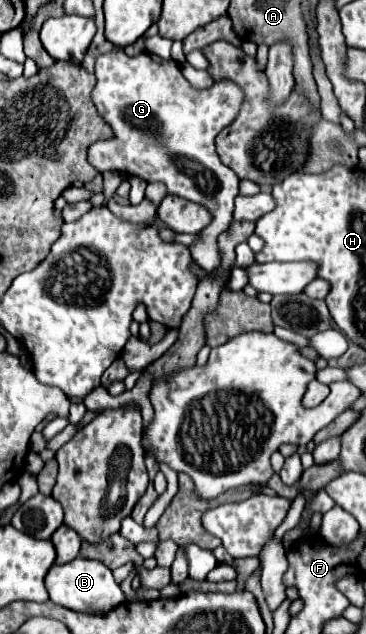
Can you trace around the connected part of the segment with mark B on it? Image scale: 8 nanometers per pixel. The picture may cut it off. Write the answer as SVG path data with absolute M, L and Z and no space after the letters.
M73 559L65 565L53 565L45 577L45 587L53 603L79 613L109 613L117 605L125 603L125 593L113 579L111 569L93 559Z

